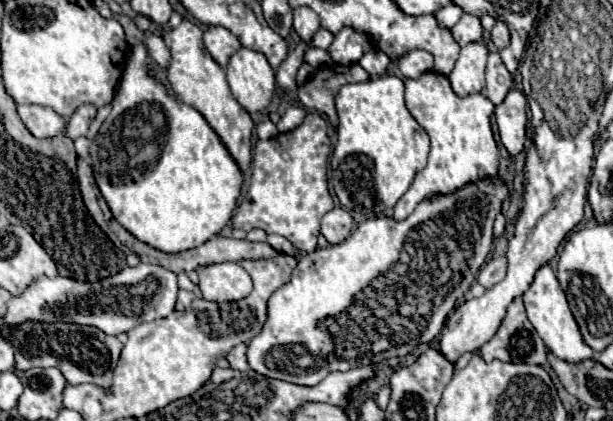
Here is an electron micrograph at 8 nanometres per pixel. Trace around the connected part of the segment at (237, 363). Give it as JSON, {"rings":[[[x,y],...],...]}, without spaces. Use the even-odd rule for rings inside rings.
{"rings":[[[238,344],[238,346],[234,346],[232,352],[226,356],[228,362],[230,362],[230,366],[232,366],[234,370],[250,370],[250,364],[246,362],[246,350],[248,350],[246,344]]]}

